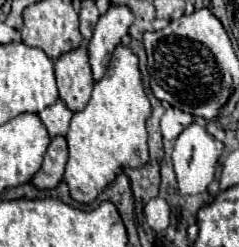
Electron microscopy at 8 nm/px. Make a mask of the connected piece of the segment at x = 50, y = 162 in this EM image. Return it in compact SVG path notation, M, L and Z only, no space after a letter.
M55 136L51 138L51 144L45 152L41 170L33 176L31 182L37 188L55 188L63 178L65 164L67 164L67 142L63 136Z

